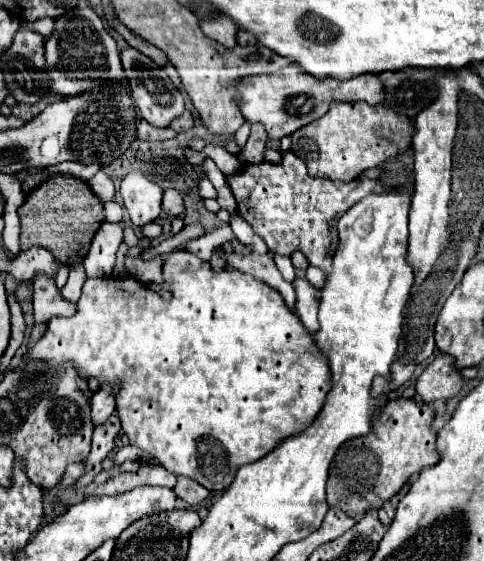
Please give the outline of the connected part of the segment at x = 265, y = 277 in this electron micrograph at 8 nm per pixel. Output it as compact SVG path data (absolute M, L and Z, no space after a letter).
M232 252L232 254L224 254L224 256L226 256L226 262L232 268L236 268L240 272L246 272L246 274L252 274L256 280L260 280L260 282L272 286L274 290L278 290L282 294L286 306L294 312L294 308L296 308L294 286L282 278L282 274L278 272L272 256L268 256L268 254L260 256L260 254L254 254L254 252L250 252L250 254Z

